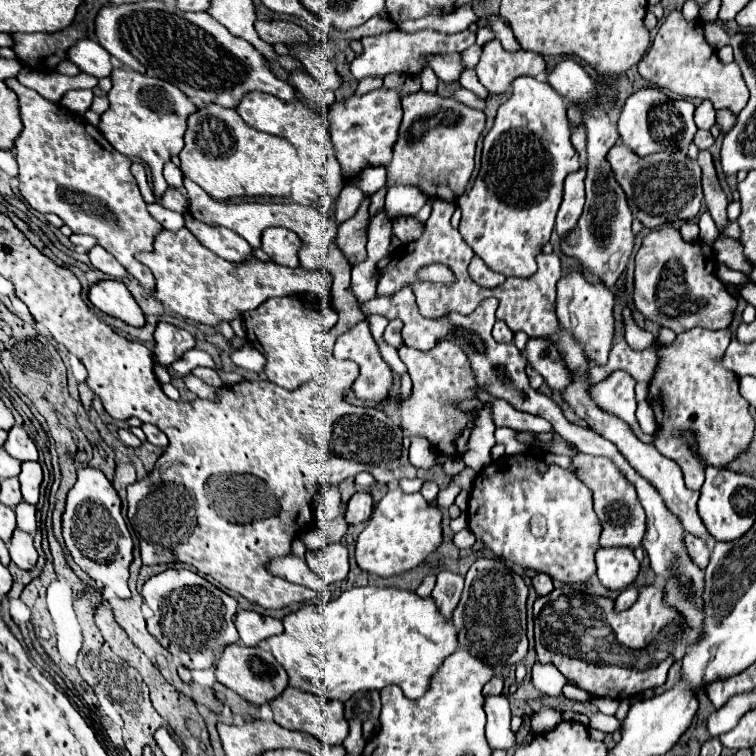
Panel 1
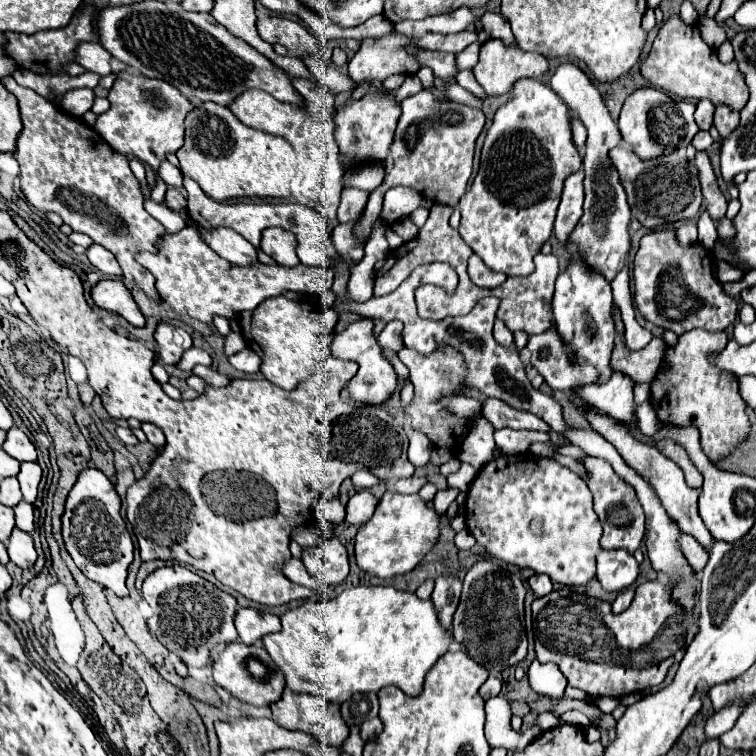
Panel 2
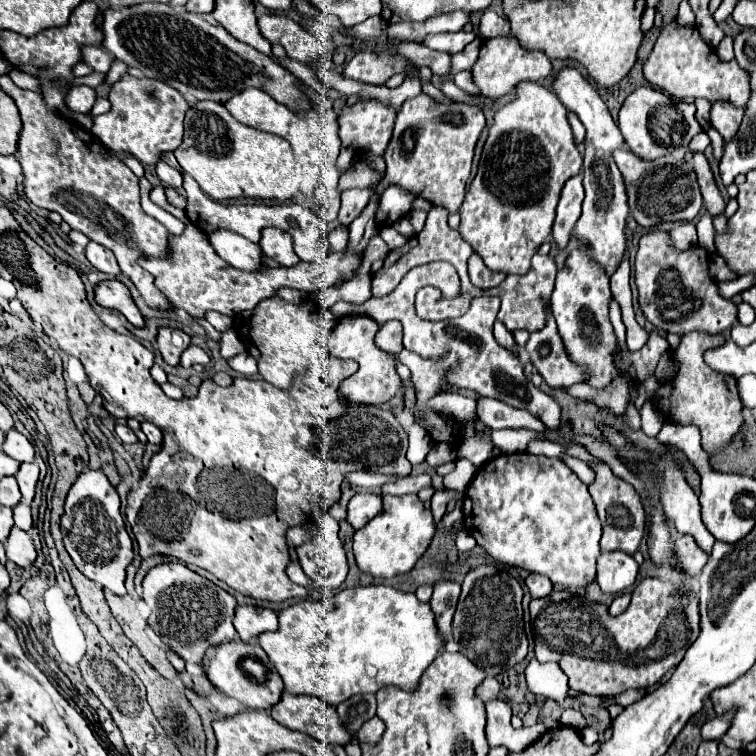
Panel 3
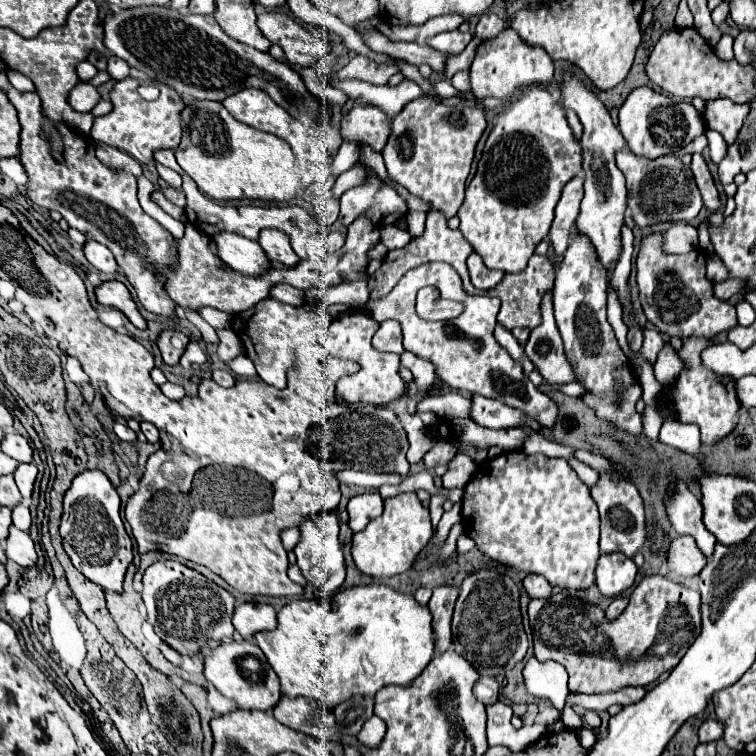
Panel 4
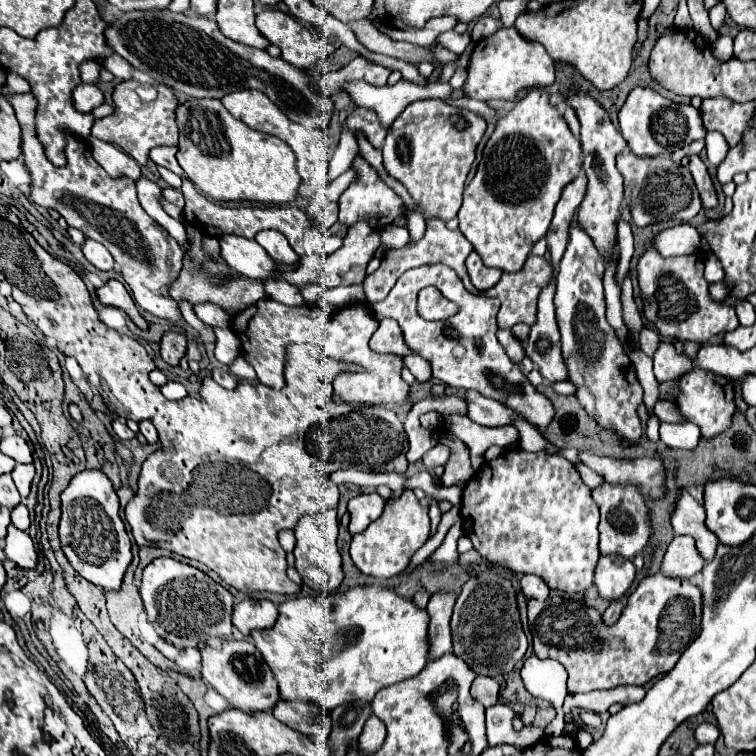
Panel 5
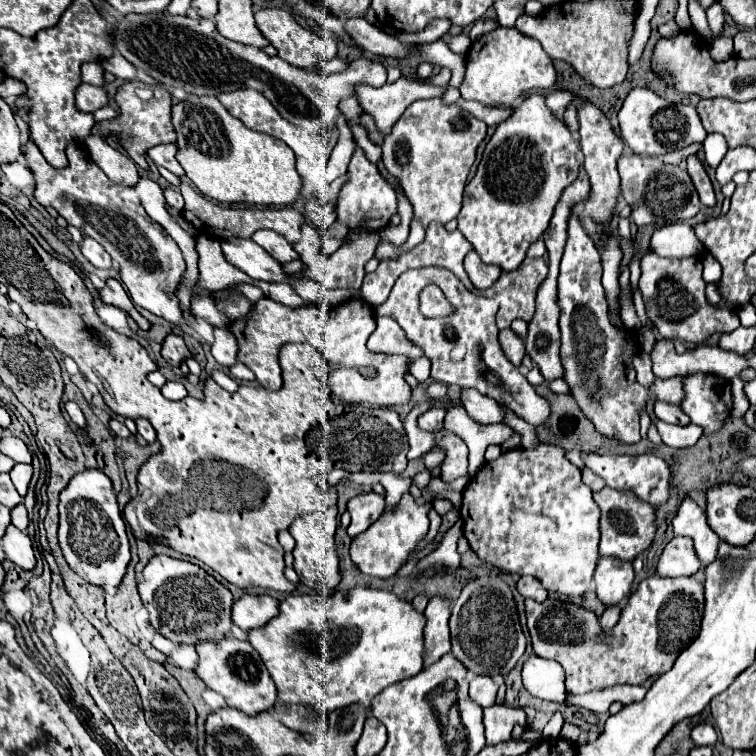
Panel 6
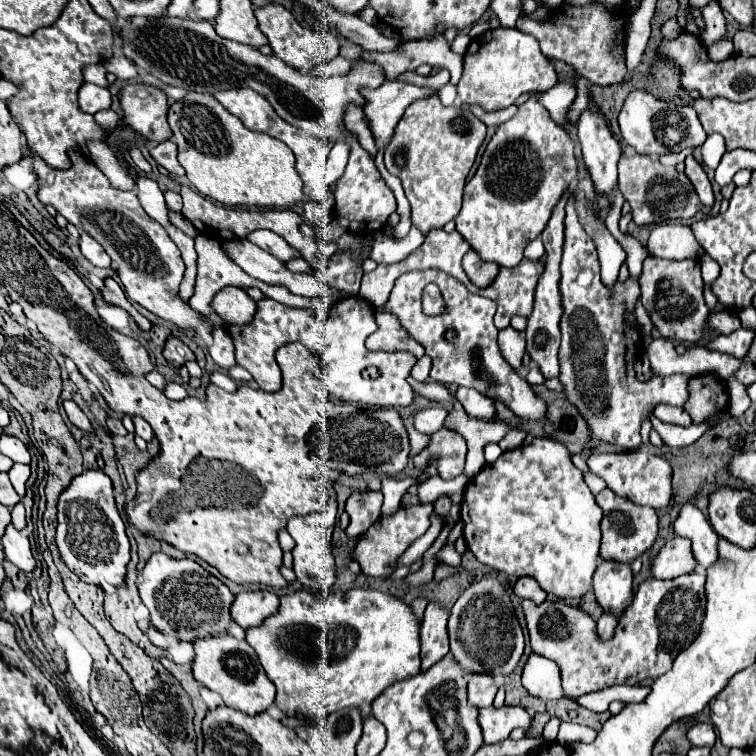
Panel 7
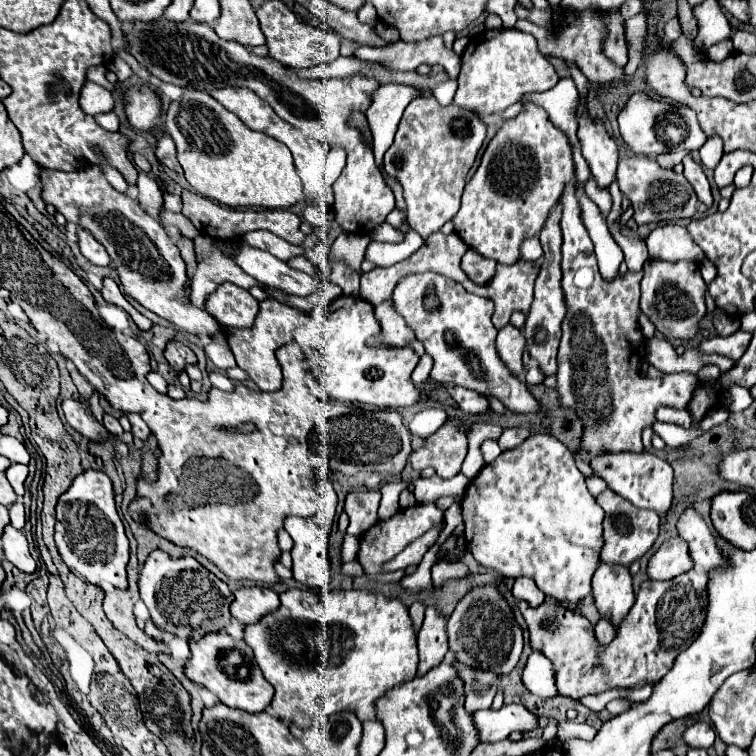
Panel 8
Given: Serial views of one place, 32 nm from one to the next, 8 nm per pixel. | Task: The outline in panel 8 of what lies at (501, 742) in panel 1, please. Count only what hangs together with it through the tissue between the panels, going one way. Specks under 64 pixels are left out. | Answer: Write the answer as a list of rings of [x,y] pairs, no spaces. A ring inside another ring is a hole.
[[[522,704],[502,706],[500,710],[480,710],[472,714],[472,720],[484,742],[500,742],[514,730],[528,734],[538,728],[538,716]]]

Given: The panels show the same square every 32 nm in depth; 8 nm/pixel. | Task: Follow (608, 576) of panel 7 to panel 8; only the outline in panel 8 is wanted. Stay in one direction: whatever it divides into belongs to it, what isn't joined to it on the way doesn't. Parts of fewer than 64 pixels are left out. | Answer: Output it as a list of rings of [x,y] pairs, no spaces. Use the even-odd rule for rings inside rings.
[[[600,564],[592,576],[592,592],[600,618],[610,620],[612,626],[618,628],[634,604],[634,590],[628,568]]]

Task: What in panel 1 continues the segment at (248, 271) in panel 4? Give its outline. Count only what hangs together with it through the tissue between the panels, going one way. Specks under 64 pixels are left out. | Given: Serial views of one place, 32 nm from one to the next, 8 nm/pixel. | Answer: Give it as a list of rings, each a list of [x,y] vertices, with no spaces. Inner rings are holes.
[[[188,212],[184,214],[184,220],[186,220],[186,228],[192,228],[196,238],[200,238],[200,242],[206,248],[210,248],[214,254],[218,254],[220,258],[236,262],[236,264],[244,264],[250,258],[254,258],[252,246],[236,232],[228,228],[208,228],[206,224],[200,224],[198,220],[192,220]]]

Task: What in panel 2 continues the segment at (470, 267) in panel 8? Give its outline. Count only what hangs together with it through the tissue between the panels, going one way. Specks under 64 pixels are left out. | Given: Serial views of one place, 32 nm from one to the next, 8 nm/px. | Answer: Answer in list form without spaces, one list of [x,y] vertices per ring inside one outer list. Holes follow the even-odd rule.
[[[476,254],[470,256],[468,274],[470,274],[470,280],[472,280],[476,286],[480,286],[480,288],[496,288],[496,286],[500,286],[500,284],[506,280],[504,274],[492,272],[492,270],[480,260],[480,256],[476,256]]]

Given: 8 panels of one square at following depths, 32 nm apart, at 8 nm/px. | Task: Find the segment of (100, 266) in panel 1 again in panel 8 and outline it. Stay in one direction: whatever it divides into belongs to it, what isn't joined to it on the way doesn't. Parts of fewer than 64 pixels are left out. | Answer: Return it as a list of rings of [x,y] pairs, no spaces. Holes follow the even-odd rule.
[[[78,226],[78,246],[80,252],[96,266],[108,266],[110,264],[110,256],[106,252],[106,248],[92,236],[92,232],[88,232],[86,228]]]

